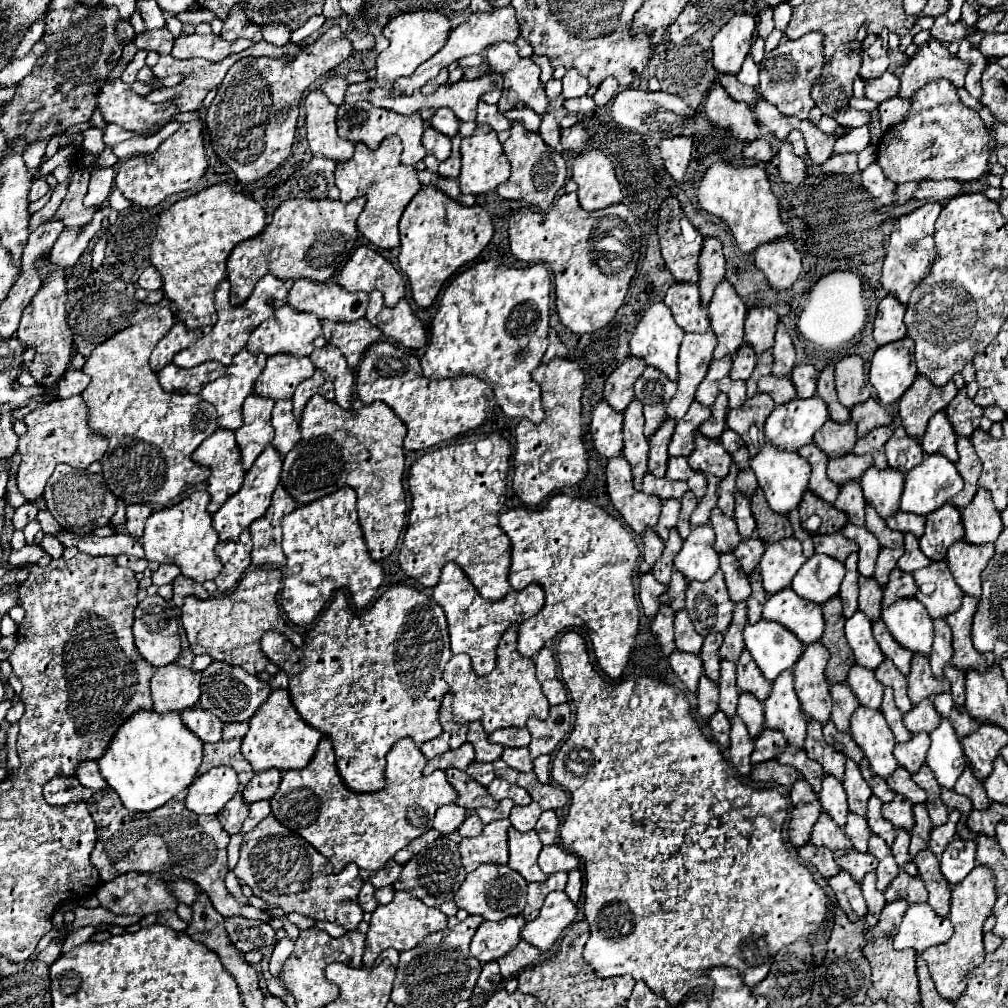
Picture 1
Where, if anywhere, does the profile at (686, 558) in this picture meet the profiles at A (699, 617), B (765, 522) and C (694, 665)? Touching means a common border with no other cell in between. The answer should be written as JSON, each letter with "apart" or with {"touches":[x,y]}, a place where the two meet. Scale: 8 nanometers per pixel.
{"A":{"touches":[705,579]},"B":"apart","C":"apart"}

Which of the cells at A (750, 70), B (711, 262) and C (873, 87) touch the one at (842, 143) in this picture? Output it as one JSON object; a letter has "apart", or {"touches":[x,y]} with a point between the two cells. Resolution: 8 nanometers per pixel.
{"A":"apart","B":"apart","C":"apart"}

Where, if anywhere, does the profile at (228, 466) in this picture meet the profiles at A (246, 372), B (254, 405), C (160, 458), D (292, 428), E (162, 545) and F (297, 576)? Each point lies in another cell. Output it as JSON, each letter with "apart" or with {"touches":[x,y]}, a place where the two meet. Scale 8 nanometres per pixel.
{"A":{"touches":[226,428]},"B":{"touches":[239,451]},"C":{"touches":[199,463]},"D":"apart","E":{"touches":[208,502]},"F":"apart"}

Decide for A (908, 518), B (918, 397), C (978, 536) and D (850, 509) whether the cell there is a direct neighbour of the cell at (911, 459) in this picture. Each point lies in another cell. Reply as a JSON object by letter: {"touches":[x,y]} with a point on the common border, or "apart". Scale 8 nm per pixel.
{"A":"apart","B":{"touches":[908,434]},"C":"apart","D":"apart"}

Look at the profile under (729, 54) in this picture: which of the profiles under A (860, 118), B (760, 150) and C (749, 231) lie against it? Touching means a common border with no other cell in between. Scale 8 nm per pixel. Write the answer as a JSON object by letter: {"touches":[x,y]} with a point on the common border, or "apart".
{"A":"apart","B":"apart","C":"apart"}

